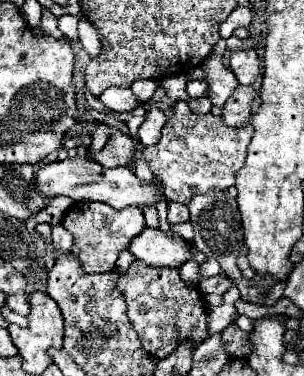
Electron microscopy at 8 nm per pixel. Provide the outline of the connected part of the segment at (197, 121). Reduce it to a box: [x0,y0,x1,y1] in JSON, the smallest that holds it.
[142,101,252,205]

